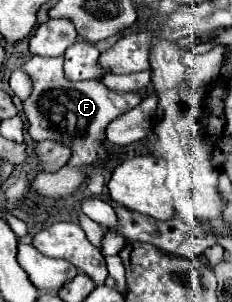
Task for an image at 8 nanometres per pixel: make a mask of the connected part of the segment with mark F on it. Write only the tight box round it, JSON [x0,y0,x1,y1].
[22,56,142,200]

